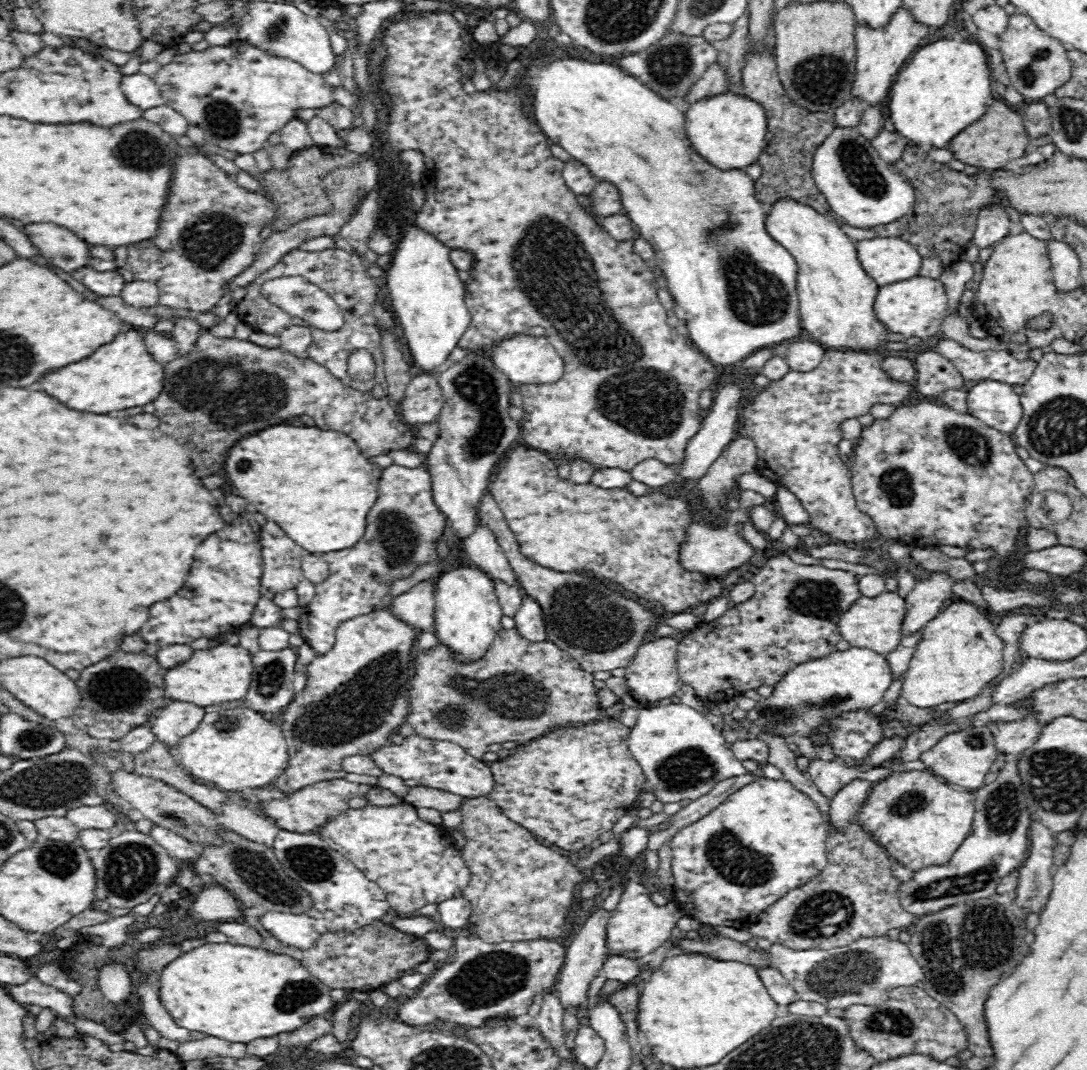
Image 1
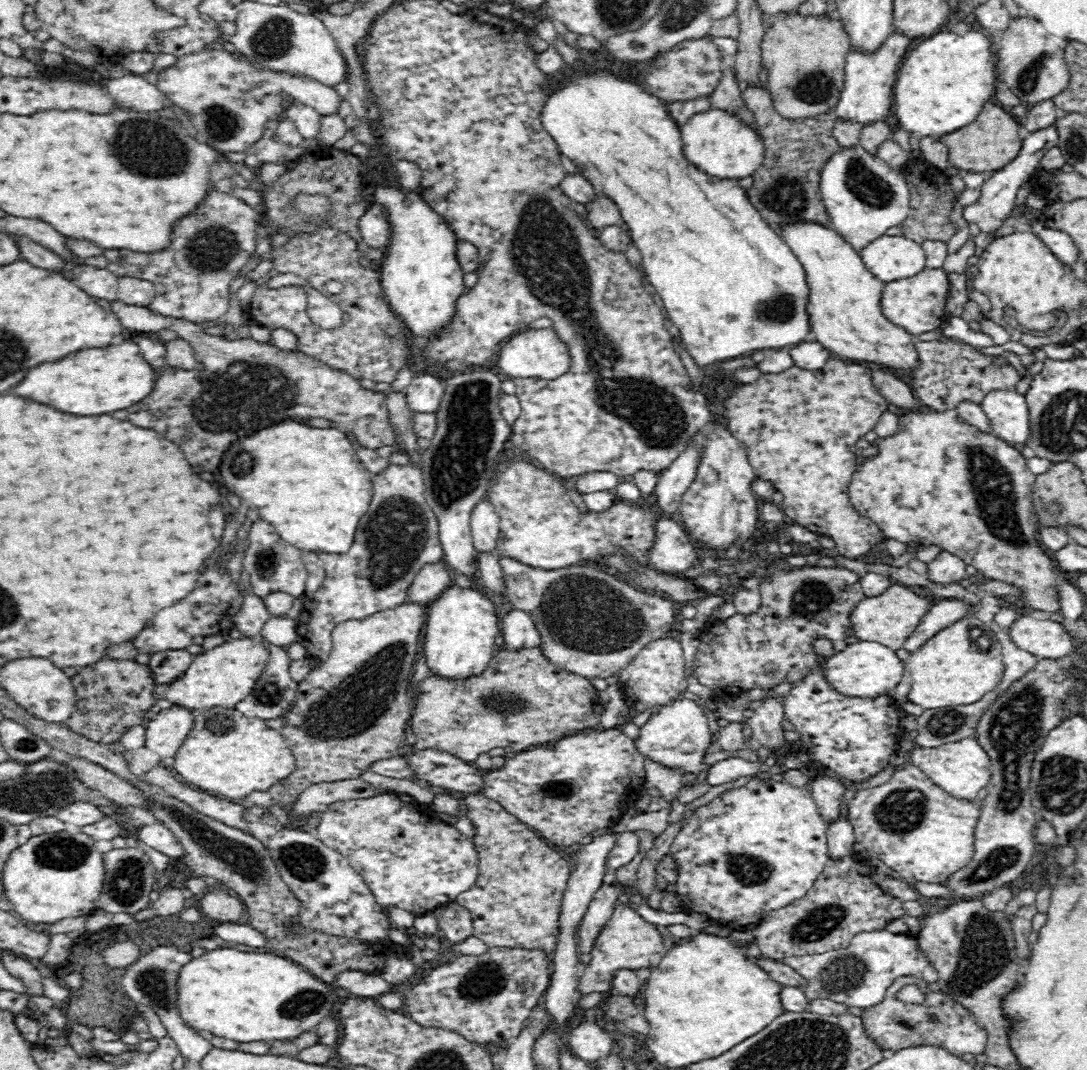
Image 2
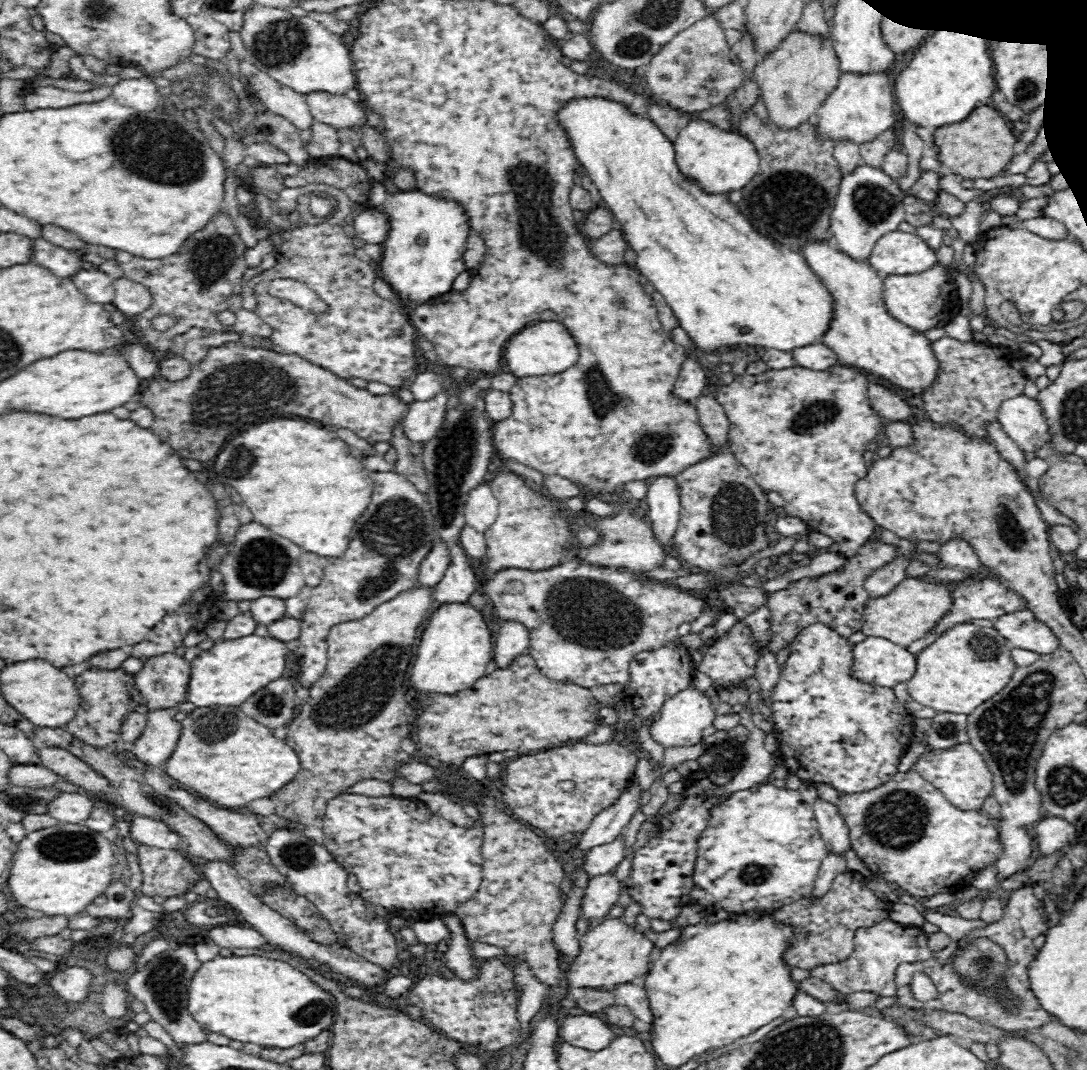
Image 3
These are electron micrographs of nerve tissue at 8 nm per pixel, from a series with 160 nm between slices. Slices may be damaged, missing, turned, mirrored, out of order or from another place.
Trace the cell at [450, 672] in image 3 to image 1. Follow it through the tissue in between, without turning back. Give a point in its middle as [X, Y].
[467, 613]

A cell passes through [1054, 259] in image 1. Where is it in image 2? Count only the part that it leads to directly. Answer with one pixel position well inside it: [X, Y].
[1061, 242]

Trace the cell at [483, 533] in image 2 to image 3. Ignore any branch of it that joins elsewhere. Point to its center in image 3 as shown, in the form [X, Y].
[482, 506]

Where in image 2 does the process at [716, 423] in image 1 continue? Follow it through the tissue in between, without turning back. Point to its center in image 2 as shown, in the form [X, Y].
[671, 485]

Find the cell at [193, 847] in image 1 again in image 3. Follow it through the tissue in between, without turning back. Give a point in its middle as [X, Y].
[149, 831]

